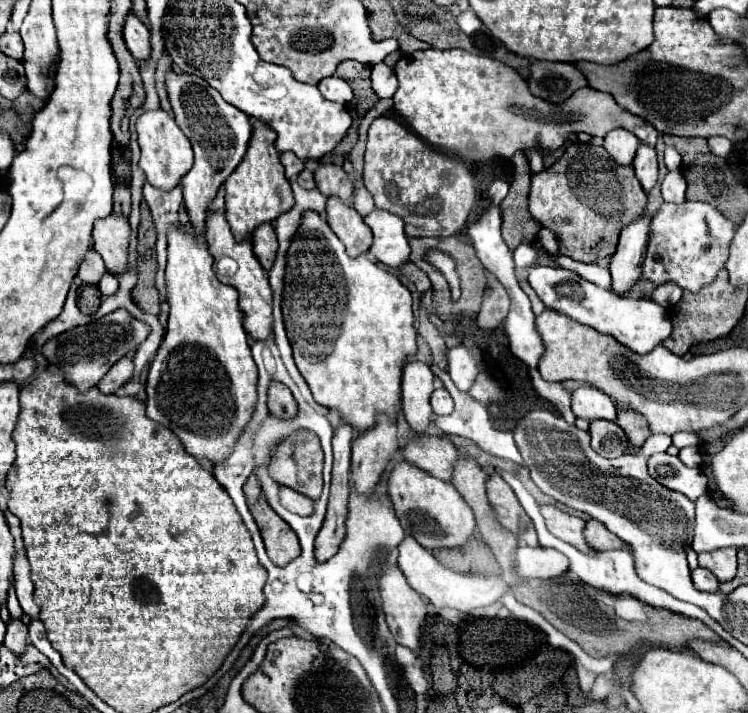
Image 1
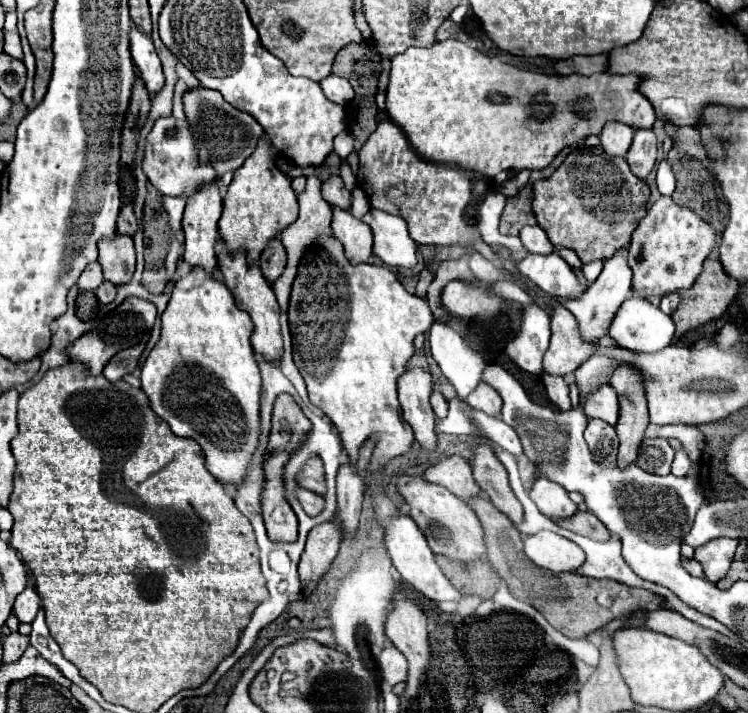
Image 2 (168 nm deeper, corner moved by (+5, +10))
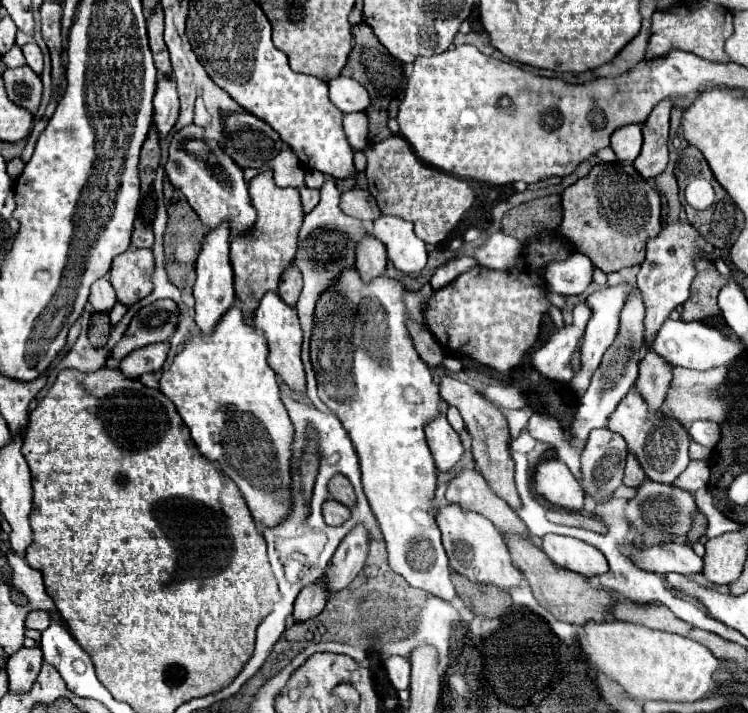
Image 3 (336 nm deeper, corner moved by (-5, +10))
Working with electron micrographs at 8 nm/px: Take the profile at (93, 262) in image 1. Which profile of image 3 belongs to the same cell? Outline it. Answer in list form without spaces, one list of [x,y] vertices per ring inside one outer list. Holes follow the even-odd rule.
[[[99,278],[93,286],[91,286],[91,296],[89,296],[89,304],[97,314],[105,314],[111,312],[111,308],[115,306],[117,298],[115,298],[115,290],[111,288],[109,278]]]

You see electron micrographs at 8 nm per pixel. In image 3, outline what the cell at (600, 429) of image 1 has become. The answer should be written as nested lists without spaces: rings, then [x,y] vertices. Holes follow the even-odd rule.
[[[607,428],[591,430],[587,444],[583,448],[583,454],[581,454],[581,482],[583,482],[583,490],[595,502],[599,504],[609,502],[613,492],[623,484],[625,458],[627,458],[627,444],[619,434]]]

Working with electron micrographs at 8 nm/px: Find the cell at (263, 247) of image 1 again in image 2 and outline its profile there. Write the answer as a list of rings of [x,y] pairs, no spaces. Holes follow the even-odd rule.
[[[279,238],[269,240],[265,254],[261,254],[261,258],[259,258],[259,268],[269,282],[273,282],[281,276],[281,272],[285,268],[285,248]]]

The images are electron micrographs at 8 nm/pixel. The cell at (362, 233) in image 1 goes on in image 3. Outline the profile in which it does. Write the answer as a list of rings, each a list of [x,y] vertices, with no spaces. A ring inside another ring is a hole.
[[[373,236],[363,238],[357,248],[357,264],[355,264],[357,272],[361,274],[361,280],[371,282],[373,278],[383,276],[385,266],[387,266],[385,246]]]

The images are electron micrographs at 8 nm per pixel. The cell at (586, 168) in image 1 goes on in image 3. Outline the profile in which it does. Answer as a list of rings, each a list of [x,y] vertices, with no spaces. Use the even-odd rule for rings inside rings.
[[[615,162],[615,164],[597,164],[587,178],[581,178],[563,192],[563,222],[559,234],[563,234],[577,252],[591,258],[591,262],[603,272],[617,272],[641,264],[645,260],[645,244],[651,236],[659,234],[661,222],[661,200],[659,194],[643,180],[633,166]]]

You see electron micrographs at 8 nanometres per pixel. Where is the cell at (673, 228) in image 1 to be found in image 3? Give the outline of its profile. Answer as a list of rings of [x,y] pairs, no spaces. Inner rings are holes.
[[[675,222],[675,224],[667,224],[657,238],[651,238],[647,242],[647,258],[641,264],[641,270],[637,274],[637,286],[647,306],[647,316],[645,316],[645,346],[647,348],[655,340],[659,328],[669,318],[669,314],[689,298],[689,286],[691,286],[691,280],[695,278],[695,266],[691,262],[699,254],[699,248],[695,246],[697,238],[699,238],[699,232],[695,230],[695,226]]]

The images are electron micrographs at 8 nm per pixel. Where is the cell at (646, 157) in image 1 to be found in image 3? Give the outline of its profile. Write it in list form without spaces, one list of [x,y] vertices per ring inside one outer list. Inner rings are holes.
[[[659,102],[649,118],[643,122],[643,150],[633,162],[635,170],[645,178],[659,176],[667,166],[667,136],[669,136],[669,114],[673,102]]]

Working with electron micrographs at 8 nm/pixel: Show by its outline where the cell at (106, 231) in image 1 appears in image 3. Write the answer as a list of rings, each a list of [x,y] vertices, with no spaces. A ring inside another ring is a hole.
[[[139,248],[135,252],[127,250],[113,260],[109,280],[117,292],[117,300],[123,306],[133,306],[145,296],[151,294],[153,288],[153,270],[155,258],[151,250]]]

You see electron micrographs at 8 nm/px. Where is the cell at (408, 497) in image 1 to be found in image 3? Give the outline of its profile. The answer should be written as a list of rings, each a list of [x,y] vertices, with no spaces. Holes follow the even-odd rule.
[[[449,504],[437,510],[437,526],[443,534],[443,546],[449,556],[449,566],[477,584],[493,584],[503,592],[509,592],[515,586],[525,586],[523,574],[513,566],[509,548],[501,532],[481,514],[463,512],[457,504]]]

